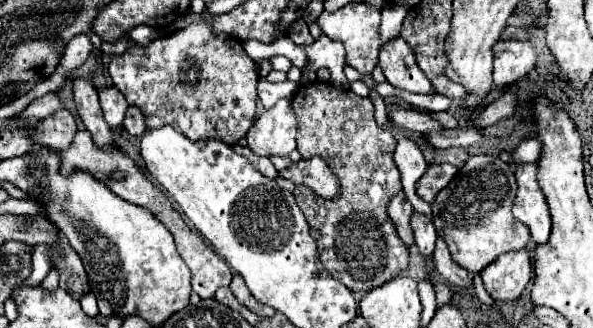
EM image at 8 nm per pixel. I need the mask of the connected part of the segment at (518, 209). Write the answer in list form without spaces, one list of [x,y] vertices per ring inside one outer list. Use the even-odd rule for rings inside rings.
[[[534,163],[518,165],[516,183],[518,183],[518,193],[512,205],[512,213],[520,223],[524,223],[530,229],[534,243],[546,243],[550,237],[552,221],[546,199],[540,193],[542,189],[538,187],[536,181],[536,165]]]

